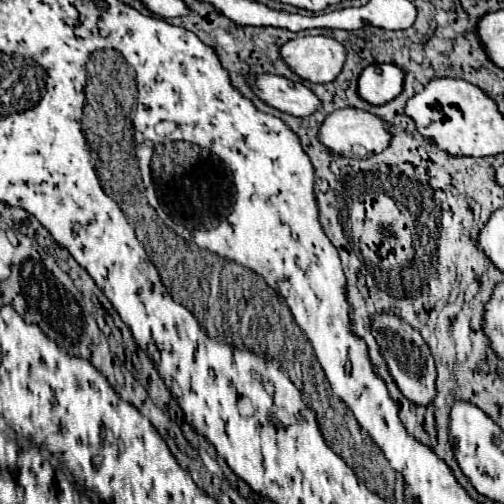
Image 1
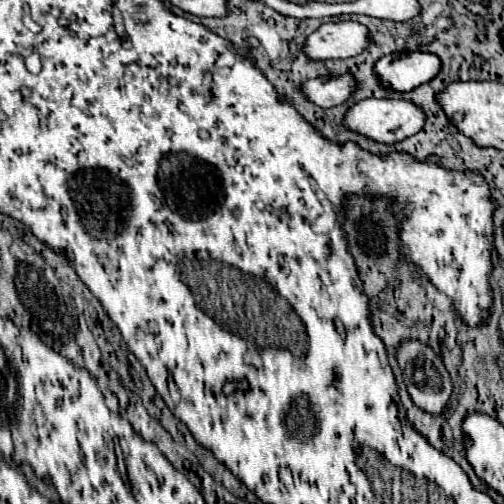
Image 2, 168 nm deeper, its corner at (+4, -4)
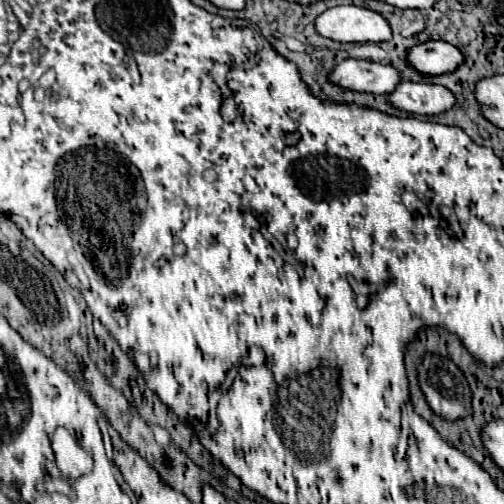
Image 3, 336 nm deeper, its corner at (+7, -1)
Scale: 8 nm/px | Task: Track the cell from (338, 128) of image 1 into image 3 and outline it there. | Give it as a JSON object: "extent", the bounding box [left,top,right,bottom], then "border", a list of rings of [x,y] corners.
{"extent":[388,82,456,116],"border":[[[402,82],[388,98],[398,110],[410,114],[426,114],[426,116],[446,112],[456,102],[452,90],[424,82]]]}

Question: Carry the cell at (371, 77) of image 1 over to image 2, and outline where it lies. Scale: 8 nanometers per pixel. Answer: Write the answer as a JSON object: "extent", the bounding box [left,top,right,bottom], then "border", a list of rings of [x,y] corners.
{"extent":[375,53,439,93],"border":[[[391,53],[375,63],[375,75],[381,87],[405,93],[431,81],[439,67],[439,57],[429,53]]]}

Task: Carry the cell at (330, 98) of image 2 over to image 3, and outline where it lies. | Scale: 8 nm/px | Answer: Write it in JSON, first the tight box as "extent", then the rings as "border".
{"extent":[330,58,400,94],"border":[[[348,58],[330,72],[330,82],[358,92],[392,94],[400,84],[400,72],[390,64]]]}

